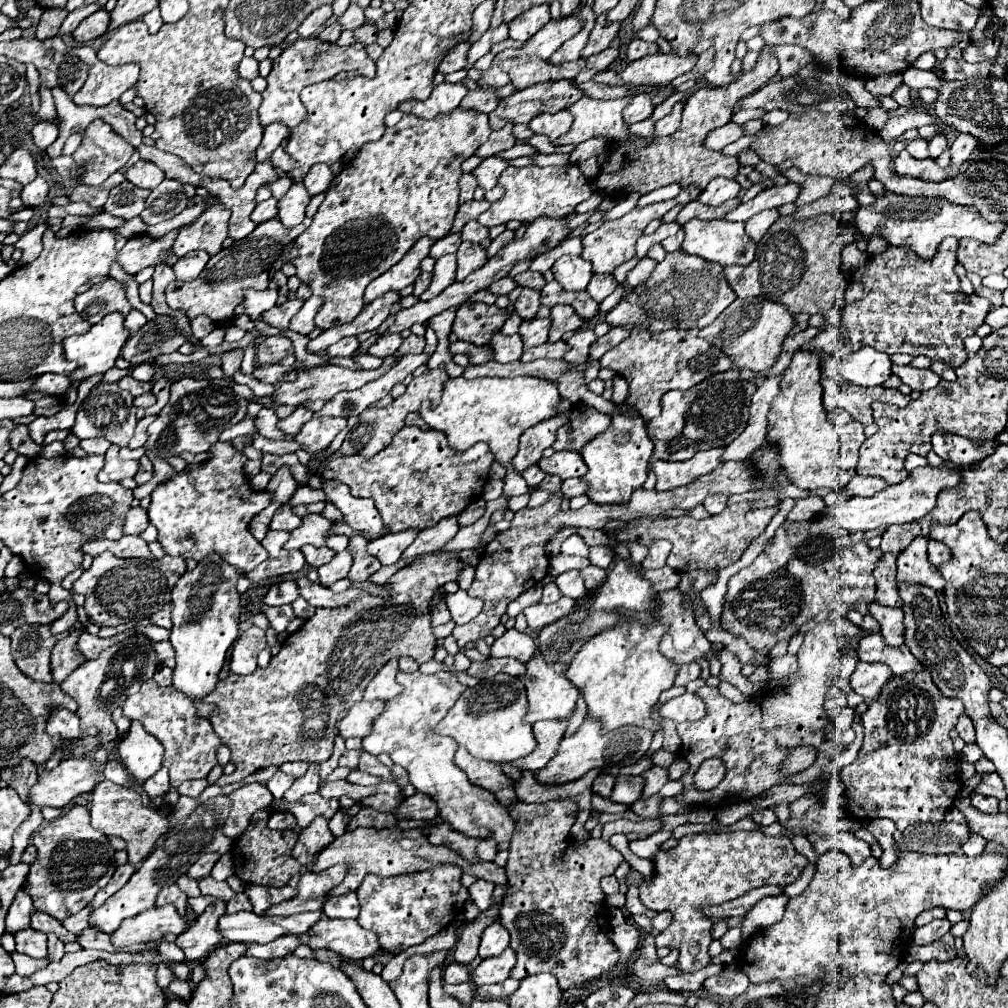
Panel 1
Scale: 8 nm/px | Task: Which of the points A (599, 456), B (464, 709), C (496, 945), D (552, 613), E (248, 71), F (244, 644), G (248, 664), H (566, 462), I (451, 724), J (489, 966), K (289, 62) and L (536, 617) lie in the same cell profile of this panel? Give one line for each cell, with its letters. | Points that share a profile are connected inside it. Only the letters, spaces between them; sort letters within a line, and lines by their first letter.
A
B I
C
D L
E
F G
H
J
K

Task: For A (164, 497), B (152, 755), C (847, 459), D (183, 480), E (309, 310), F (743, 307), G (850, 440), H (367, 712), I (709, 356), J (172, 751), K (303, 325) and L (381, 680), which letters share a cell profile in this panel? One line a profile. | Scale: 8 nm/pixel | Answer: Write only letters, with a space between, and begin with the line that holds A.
A D
B
C G
E K
F
H
I
J
L

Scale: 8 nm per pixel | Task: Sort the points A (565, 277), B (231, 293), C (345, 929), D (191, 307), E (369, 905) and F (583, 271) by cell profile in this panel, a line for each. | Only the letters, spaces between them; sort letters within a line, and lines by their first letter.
A F
B D
C
E

